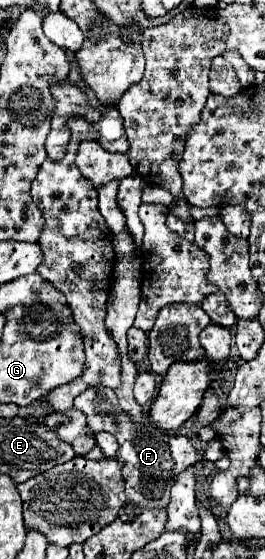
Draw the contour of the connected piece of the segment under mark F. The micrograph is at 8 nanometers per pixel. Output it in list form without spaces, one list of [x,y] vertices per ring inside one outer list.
[[[88,388],[84,394],[80,394],[74,400],[74,408],[84,412],[88,418],[88,426],[94,434],[98,432],[110,432],[116,436],[120,448],[116,454],[116,460],[122,464],[122,476],[126,484],[126,502],[124,506],[134,506],[138,512],[134,516],[120,514],[122,520],[132,522],[136,516],[140,516],[142,510],[152,510],[152,508],[166,508],[170,504],[170,488],[176,480],[176,476],[198,462],[196,448],[192,446],[190,438],[182,434],[170,434],[170,432],[160,432],[158,428],[152,428],[152,424],[132,424],[128,420],[128,414],[120,408],[116,394],[112,388]]]

